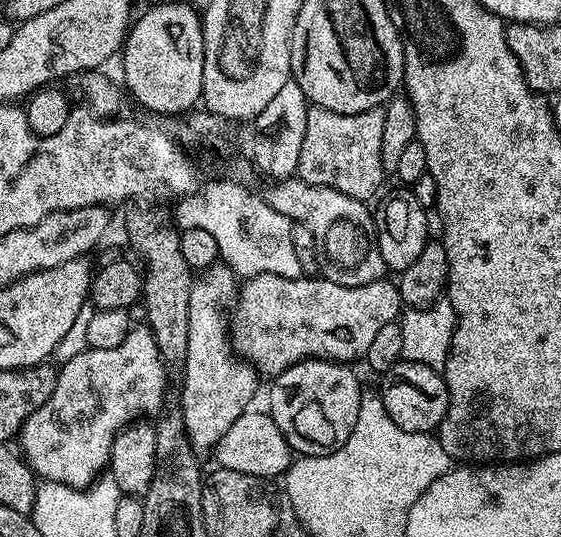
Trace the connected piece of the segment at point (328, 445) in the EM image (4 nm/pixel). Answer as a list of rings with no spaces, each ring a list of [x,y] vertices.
[[[305,358],[304,361],[286,368],[271,379],[272,391],[268,394],[268,406],[272,418],[282,428],[284,435],[292,443],[293,451],[305,454],[329,454],[337,450],[350,436],[358,420],[358,404],[362,383],[356,379],[351,365],[334,362],[327,358]]]

